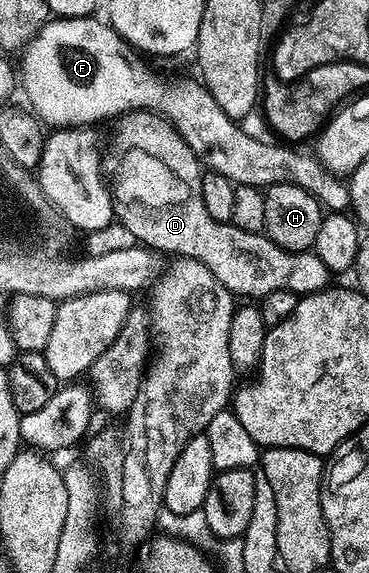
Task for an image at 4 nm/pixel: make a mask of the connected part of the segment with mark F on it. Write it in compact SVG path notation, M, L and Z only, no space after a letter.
M61 17L51 18L43 27L40 28L36 37L30 43L29 47L25 48L25 51L21 54L22 67L20 63L20 87L26 90L26 99L31 103L29 106L32 108L33 114L37 116L43 124L49 125L51 128L57 129L60 127L75 127L81 125L96 125L100 119L108 119L112 115L120 115L124 111L125 113L132 113L137 109L145 109L151 113L157 113L164 119L168 120L175 131L177 131L179 137L184 140L185 143L194 151L195 155L198 156L199 160L209 170L218 171L224 177L228 177L230 182L235 185L252 185L259 189L265 189L276 185L277 183L291 183L296 185L300 189L304 189L308 192L317 203L321 203L323 208L330 213L342 213L351 206L350 204L350 189L349 186L339 176L333 175L327 167L320 162L317 157L313 154L305 155L302 151L293 151L293 146L282 145L286 147L277 147L274 143L265 143L262 139L257 139L254 135L249 135L248 132L242 128L235 120L228 117L228 113L224 113L224 109L220 109L220 105L216 105L216 101L212 97L212 93L208 93L206 88L202 86L201 82L194 81L194 83L161 83L160 80L149 75L148 72L141 69L140 66L133 63L132 60L126 56L128 52L127 44L114 32L113 27L110 26L109 22L103 21L102 23L98 20L98 17L87 17L85 19L64 19Z

